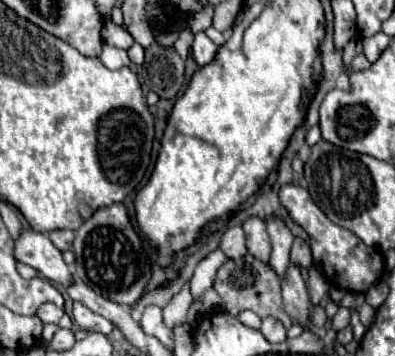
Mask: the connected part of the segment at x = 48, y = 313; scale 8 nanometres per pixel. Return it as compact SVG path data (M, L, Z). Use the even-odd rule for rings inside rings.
M47 302L47 304L39 306L39 310L37 310L37 316L39 316L43 322L53 322L53 324L59 324L59 320L61 320L63 314L65 314L63 308L55 306L53 302Z

